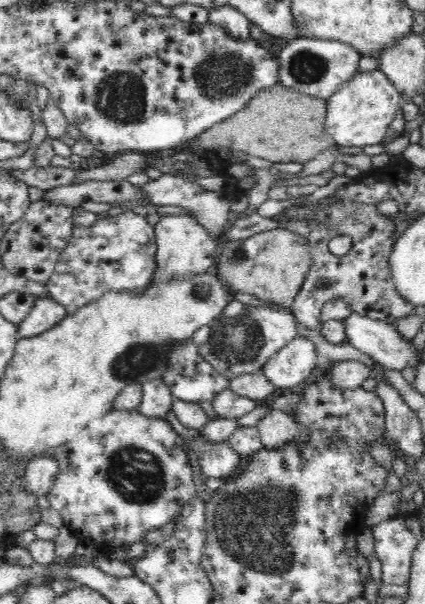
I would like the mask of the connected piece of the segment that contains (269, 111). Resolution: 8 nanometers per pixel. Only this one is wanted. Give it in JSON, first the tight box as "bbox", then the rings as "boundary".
{"bbox":[188,82,336,164],"boundary":[[[280,82],[267,92],[257,94],[231,118],[218,122],[188,141],[188,148],[195,151],[230,148],[273,162],[299,162],[305,164],[317,154],[335,146],[336,142],[325,134],[326,101],[287,88]]]}

